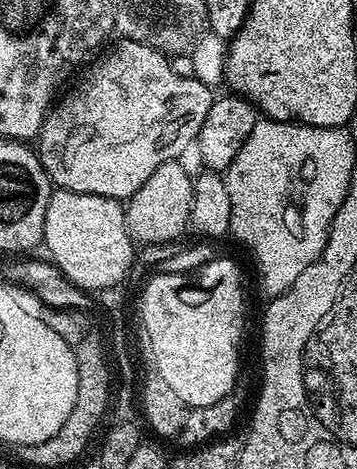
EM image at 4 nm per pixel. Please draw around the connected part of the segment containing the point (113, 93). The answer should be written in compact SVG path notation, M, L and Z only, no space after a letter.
M130 39L118 44L114 51L107 52L86 73L85 80L74 91L67 92L62 99L60 96L50 106L43 121L41 133L35 140L35 150L54 188L128 201L139 185L143 185L143 181L159 169L159 165L180 158L180 154L194 144L201 131L201 122L183 121L187 115L183 107L175 111L173 81L181 81L183 77L173 72L170 60L161 52Z

